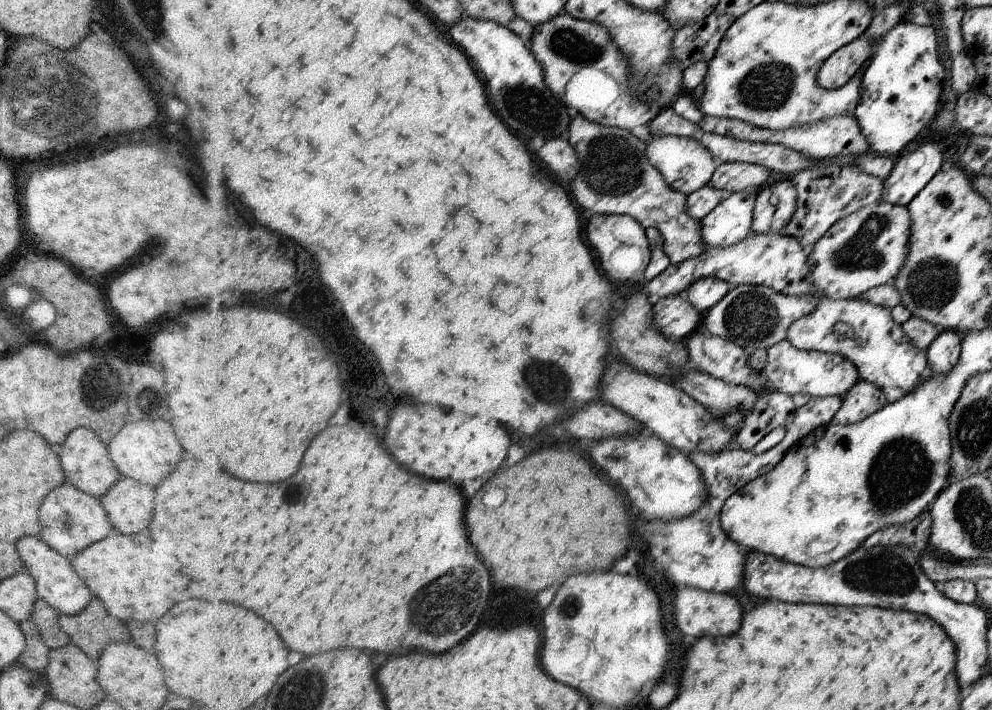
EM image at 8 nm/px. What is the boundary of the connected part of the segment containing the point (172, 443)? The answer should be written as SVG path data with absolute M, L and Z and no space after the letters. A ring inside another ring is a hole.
M168 418L141 420L125 423L120 432L107 444L107 453L114 466L124 477L130 477L155 489L160 486L168 474L176 470L184 454L182 446Z

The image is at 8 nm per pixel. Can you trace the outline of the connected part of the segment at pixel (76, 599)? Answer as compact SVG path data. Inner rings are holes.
M22 537L16 543L16 548L22 557L24 569L35 580L39 599L46 600L52 608L66 616L80 614L88 606L92 598L90 589L76 574L70 557L56 552L39 537Z

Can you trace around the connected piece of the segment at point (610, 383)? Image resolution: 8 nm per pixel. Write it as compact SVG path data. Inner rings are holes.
M610 356L610 378L606 378L606 386L602 386L602 398L685 454L690 452L716 454L736 447L738 430L724 428L720 417L715 417L707 407L702 406L702 403L686 394L686 391L666 380L654 378L652 374L638 372L632 366L620 364L612 356Z

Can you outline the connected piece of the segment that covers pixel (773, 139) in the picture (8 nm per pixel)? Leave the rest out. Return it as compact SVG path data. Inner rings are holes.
M840 114L832 118L824 119L809 125L790 127L786 130L770 130L758 128L749 122L730 119L714 118L714 116L705 116L702 122L698 122L702 131L718 136L730 136L746 142L778 143L783 144L786 148L798 152L808 160L828 161L830 158L839 156L850 156L850 154L864 154L869 152L870 146L866 144L866 138L862 136L858 121L854 116Z

